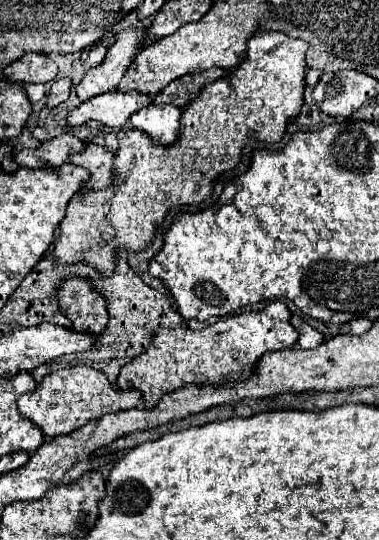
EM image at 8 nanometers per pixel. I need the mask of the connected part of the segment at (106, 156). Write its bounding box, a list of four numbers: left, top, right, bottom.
[70,144,114,190]

